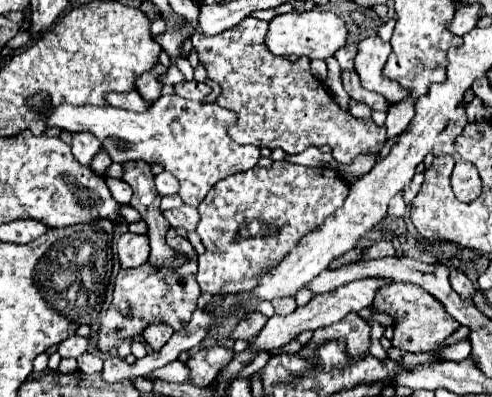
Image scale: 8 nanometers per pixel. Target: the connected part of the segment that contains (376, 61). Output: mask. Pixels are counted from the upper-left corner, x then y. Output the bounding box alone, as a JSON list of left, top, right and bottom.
[355,36,409,106]

